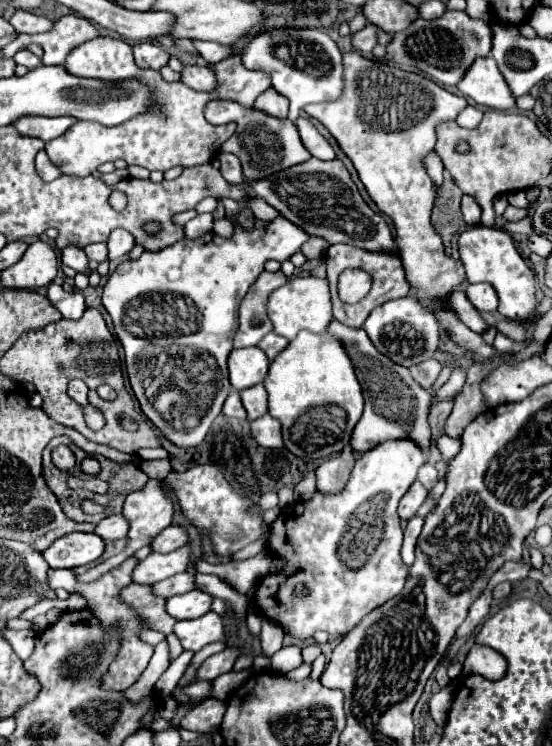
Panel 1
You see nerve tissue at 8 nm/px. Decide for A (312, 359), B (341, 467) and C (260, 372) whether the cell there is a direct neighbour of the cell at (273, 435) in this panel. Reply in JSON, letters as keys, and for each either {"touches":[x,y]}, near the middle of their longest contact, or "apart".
{"A":{"touches":[281,427]},"B":"apart","C":"apart"}

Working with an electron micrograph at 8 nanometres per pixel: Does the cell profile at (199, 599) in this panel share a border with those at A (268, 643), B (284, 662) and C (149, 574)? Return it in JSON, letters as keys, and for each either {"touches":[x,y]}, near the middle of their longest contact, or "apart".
{"A":"apart","B":"apart","C":"apart"}

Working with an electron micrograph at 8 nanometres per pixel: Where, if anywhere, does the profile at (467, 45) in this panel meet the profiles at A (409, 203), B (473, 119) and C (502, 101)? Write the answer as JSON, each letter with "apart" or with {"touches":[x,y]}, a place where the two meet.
{"A":{"touches":[435,82]},"B":"apart","C":{"touches":[470,66]}}

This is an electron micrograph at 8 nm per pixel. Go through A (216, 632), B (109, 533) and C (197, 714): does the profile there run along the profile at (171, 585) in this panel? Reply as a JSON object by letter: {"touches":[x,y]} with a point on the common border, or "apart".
{"A":"apart","B":"apart","C":"apart"}

